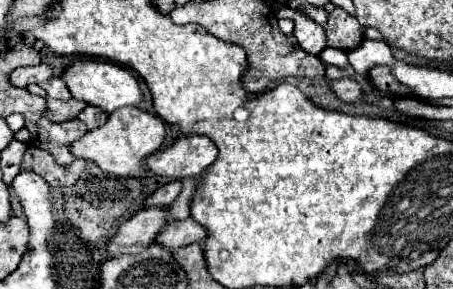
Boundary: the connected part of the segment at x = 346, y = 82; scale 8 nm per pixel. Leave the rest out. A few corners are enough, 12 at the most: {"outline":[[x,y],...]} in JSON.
{"outline":[[333,79],[333,89],[347,103],[357,101],[361,93],[353,79]]}

